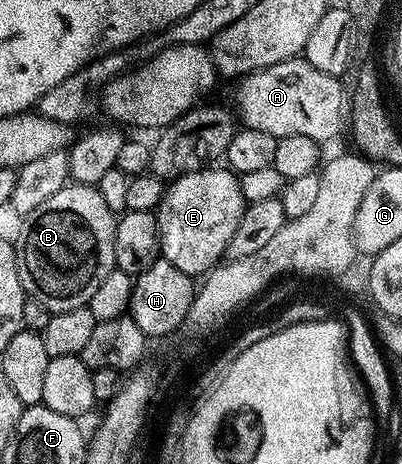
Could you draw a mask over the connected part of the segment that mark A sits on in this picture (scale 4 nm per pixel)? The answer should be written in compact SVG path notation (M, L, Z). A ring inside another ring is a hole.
M303 58L283 60L269 68L249 72L236 88L238 120L245 128L263 130L278 138L306 134L321 142L332 140L346 124L346 97L337 77L326 74Z

